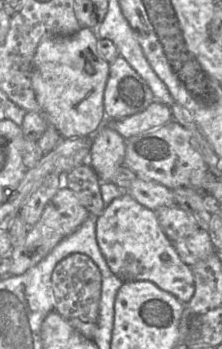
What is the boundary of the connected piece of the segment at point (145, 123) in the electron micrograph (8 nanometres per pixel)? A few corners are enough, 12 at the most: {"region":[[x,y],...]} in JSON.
{"region":[[153,101],[144,111],[104,125],[124,139],[173,119],[168,105]]}

